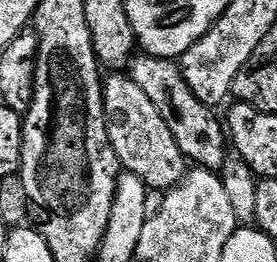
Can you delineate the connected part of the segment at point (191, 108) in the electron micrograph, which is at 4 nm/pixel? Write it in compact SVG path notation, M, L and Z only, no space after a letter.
M138 54L127 68L128 78L143 93L147 93L151 105L155 105L155 113L163 121L169 136L175 141L182 155L190 164L201 169L221 169L226 166L224 147L227 147L227 131L216 119L214 108L207 106L187 85L180 66L174 60L160 59L154 55Z

